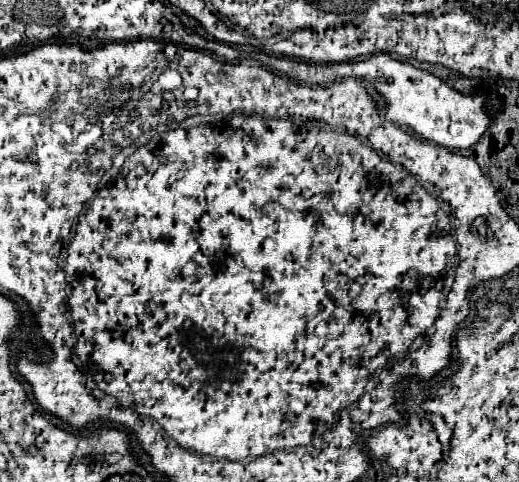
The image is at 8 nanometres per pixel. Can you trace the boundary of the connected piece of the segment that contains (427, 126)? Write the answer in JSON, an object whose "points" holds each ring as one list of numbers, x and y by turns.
{"points":[[378,54,348,62,348,64,306,64,300,60,288,60,288,58,274,58,274,68,290,76,292,80,300,80,306,84,322,84,322,82,334,82,338,78,370,78,372,84,378,88,378,92,388,100,386,118,396,124,406,124,414,128,418,134,422,134,426,140,440,144,444,148,470,148,474,146,482,134,488,130,492,122,490,104,484,96,464,96,458,90,444,84,440,78,436,78,430,72,424,72,420,68,414,68,412,64,404,64,394,60,388,54]]}

